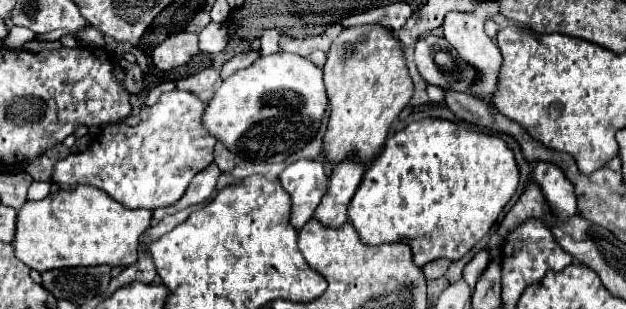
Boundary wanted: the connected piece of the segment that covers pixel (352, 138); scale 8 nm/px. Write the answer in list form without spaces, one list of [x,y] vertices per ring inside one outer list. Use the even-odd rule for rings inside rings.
[[[381,25],[347,27],[333,41],[327,53],[323,81],[331,115],[321,155],[333,167],[349,157],[371,163],[383,149],[389,127],[413,95],[413,83],[405,65],[401,43]]]

